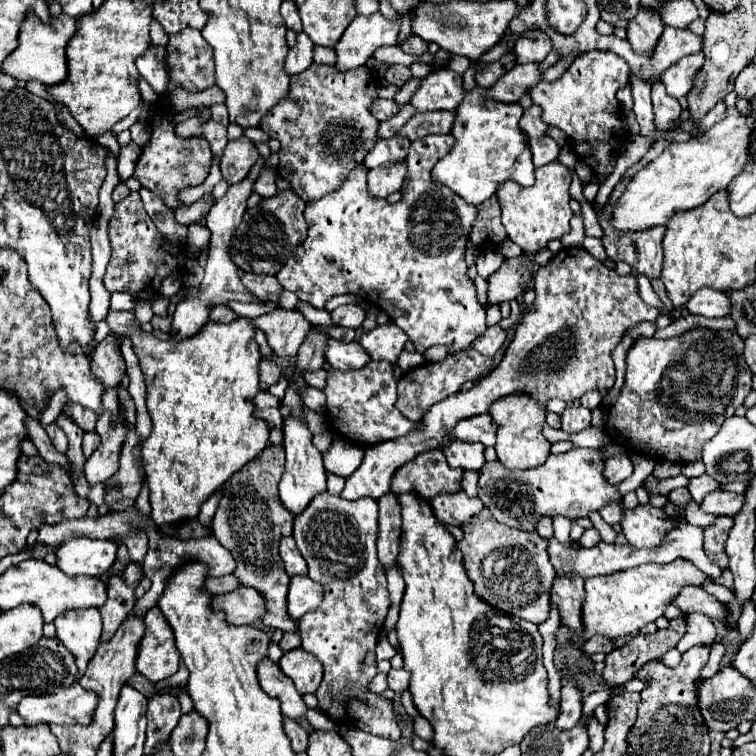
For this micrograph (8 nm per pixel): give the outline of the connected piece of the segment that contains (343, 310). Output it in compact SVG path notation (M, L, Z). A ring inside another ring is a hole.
M345 304L339 306L331 312L331 318L337 326L343 328L359 328L365 320L365 308L361 308L359 304Z

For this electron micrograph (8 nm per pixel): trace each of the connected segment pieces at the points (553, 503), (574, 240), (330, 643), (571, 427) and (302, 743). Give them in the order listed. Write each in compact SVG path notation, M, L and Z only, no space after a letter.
M571 448L565 454L551 454L547 462L537 468L519 472L505 470L499 462L485 464L479 470L479 498L497 522L509 528L535 530L543 516L565 516L575 522L577 518L587 518L589 512L599 512L605 506L623 502L617 486L603 478L605 460L603 448Z
M575 214L571 218L571 232L561 238L563 246L583 246L585 230L583 230L583 214Z
M321 492L295 518L293 538L309 566L309 578L325 588L319 608L299 618L301 648L315 654L325 670L323 682L315 692L319 700L317 710L335 722L345 722L363 732L399 740L401 728L395 718L393 700L369 690L377 674L377 638L391 606L387 598L385 568L375 548L377 500L359 498L349 502L341 496Z
M583 406L565 408L561 414L561 430L573 434L591 426L591 412Z
M285 718L283 724L285 724L287 736L291 738L293 750L295 750L297 754L299 754L299 752L307 752L307 748L309 748L309 734L307 734L297 722L293 722L293 720L289 720L289 718Z

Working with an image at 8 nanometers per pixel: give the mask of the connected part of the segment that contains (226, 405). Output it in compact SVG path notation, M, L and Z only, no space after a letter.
M109 310L107 314L107 322L109 322L109 328L111 332L115 334L131 334L131 340L133 340L133 350L139 358L139 364L141 364L141 370L145 374L145 384L147 384L147 410L151 414L151 420L153 420L153 430L149 434L149 438L143 442L143 448L141 448L141 454L143 454L143 466L145 466L145 474L147 474L147 482L149 482L149 500L151 500L151 518L155 524L173 524L173 522L181 522L185 518L195 518L199 514L199 508L201 504L223 484L227 482L237 470L241 470L241 466L245 466L247 462L251 462L261 450L264 450L269 442L269 424L263 420L263 418L257 418L255 416L255 410L257 406L253 404L253 398L257 392L261 392L259 388L259 364L261 364L261 350L259 350L259 344L255 342L255 324L251 318L235 318L233 322L225 324L225 322L213 322L209 320L207 326L203 326L201 332L197 332L195 336L191 338L183 338L183 340L159 340L155 338L153 334L145 334L141 332L137 326L137 322L133 320L133 312L113 312Z

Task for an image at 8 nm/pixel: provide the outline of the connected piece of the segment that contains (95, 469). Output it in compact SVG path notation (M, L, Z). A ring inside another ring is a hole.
M99 418L97 434L101 436L101 446L87 458L83 466L83 474L91 486L109 480L117 472L121 446L125 442L125 426L111 426Z

